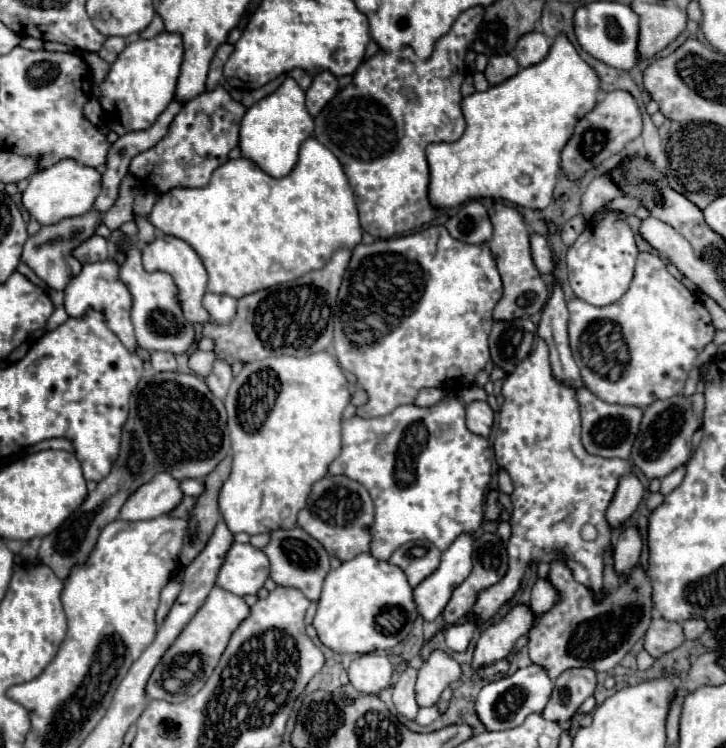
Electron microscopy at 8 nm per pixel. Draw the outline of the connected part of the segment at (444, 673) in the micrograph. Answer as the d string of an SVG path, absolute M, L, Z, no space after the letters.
M435 651L419 669L415 693L419 707L431 707L439 701L441 693L461 677L461 669L455 659L443 651Z

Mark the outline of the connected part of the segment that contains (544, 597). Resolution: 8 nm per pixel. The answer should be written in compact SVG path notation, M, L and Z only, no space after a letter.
M537 579L533 589L531 589L531 611L533 611L533 615L537 617L537 615L549 611L555 603L557 603L557 591L553 589L553 585L545 579Z

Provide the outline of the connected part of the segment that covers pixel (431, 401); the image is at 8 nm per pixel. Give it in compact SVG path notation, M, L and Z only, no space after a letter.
M421 389L417 393L417 399L413 401L413 405L417 407L431 407L431 405L437 405L443 397L447 397L441 389Z

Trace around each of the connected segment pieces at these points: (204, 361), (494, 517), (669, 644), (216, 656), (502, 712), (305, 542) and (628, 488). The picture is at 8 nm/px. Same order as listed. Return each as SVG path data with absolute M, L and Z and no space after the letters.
M197 349L197 351L193 351L191 357L189 357L189 367L191 367L197 375L207 377L207 375L211 373L211 365L213 365L215 359L217 359L217 357L215 357L213 351L205 353L205 351L199 351L199 349Z
M489 491L487 495L487 505L485 505L485 521L499 521L499 507L497 507L497 491Z
M657 617L645 635L645 651L653 657L661 657L663 653L677 649L683 641L685 637L681 623L671 623L663 617Z
M213 587L205 605L197 611L197 615L187 623L187 627L181 631L181 635L175 639L175 643L167 649L161 663L155 667L149 683L147 683L147 695L149 699L165 699L171 703L185 701L187 697L195 695L209 679L213 669L217 667L233 631L249 617L249 605L221 589Z
M529 665L523 669L517 669L513 675L493 681L485 685L477 697L475 709L479 713L479 719L489 731L499 731L499 729L513 729L525 721L527 715L531 713L541 713L543 707L549 701L549 695L553 691L553 679L549 673L539 667L539 665Z
M293 527L293 529L277 529L271 533L271 541L265 547L265 553L271 561L271 579L277 585L295 587L299 589L309 601L317 601L321 595L321 585L325 581L325 575L329 573L329 553L317 539L313 539L305 529Z
M629 473L625 477L619 479L619 485L617 485L617 491L613 495L613 501L607 509L607 521L611 527L617 527L621 525L627 517L633 515L633 511L637 509L641 497L643 497L645 489L639 481L639 477L635 473Z

